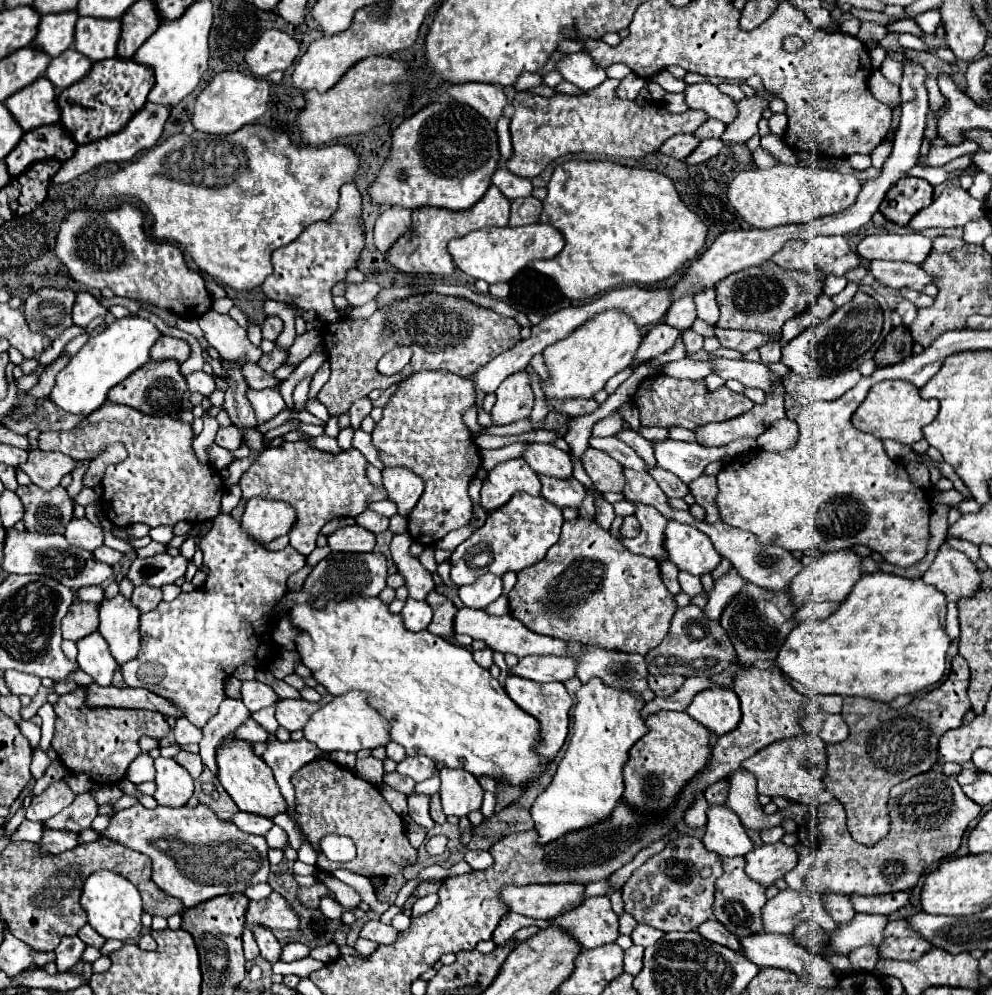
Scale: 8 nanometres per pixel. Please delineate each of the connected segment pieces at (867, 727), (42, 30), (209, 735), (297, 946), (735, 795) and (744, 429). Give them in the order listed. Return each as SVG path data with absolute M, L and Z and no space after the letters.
M961 655L953 657L951 675L945 683L923 697L915 697L911 705L893 709L885 703L875 703L863 697L845 697L841 715L849 727L849 737L841 743L827 745L829 769L827 791L843 801L847 811L847 827L857 843L875 845L889 831L887 799L891 787L919 773L935 769L939 761L939 739L943 731L963 723L963 715L971 709L969 697L969 665Z
M75 11L59 13L59 15L43 15L39 21L39 31L31 43L31 47L37 47L45 51L49 57L57 57L63 51L67 51L73 45L75 35Z
M226 697L221 703L217 715L211 718L211 721L201 729L203 731L203 739L199 741L199 755L205 761L205 765L217 773L217 747L223 743L225 737L233 735L235 729L245 723L251 717L251 713L247 711L247 707L243 707L241 699L233 699Z
M287 943L285 947L283 947L283 961L297 961L297 959L303 959L303 957L307 957L309 955L309 947L307 945L303 945L303 943Z
M735 771L731 773L731 777L727 777L729 781L729 795L725 801L725 807L731 807L731 811L735 811L739 815L739 821L755 831L761 829L771 829L775 825L781 825L785 819L793 819L795 823L803 825L805 823L805 815L807 815L807 807L805 805L789 805L785 809L779 809L773 815L765 815L759 801L757 801L757 791L755 791L755 775L751 775L749 771Z
M783 385L775 389L773 395L767 395L763 405L755 405L745 415L739 415L729 421L721 423L707 423L703 427L697 427L697 439L705 447L721 447L735 439L743 437L759 437L771 423L777 419L785 419L785 407L783 407Z

